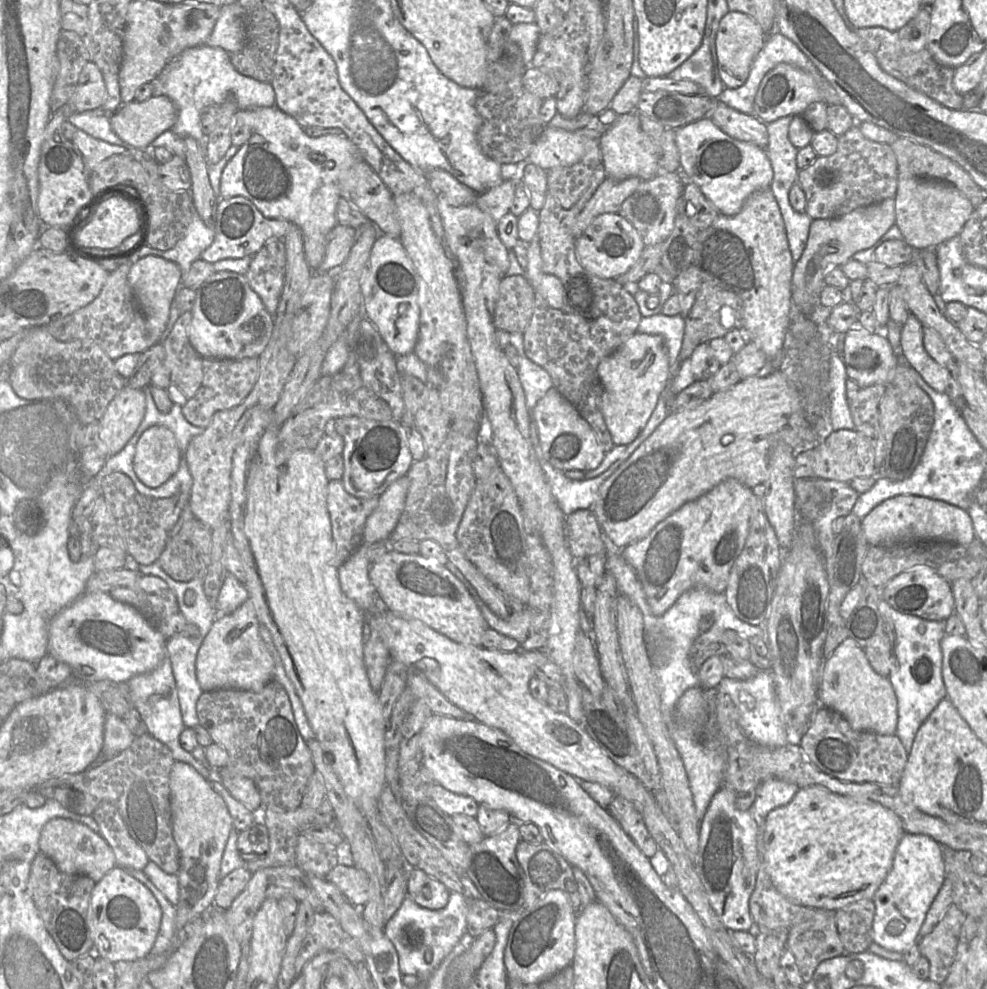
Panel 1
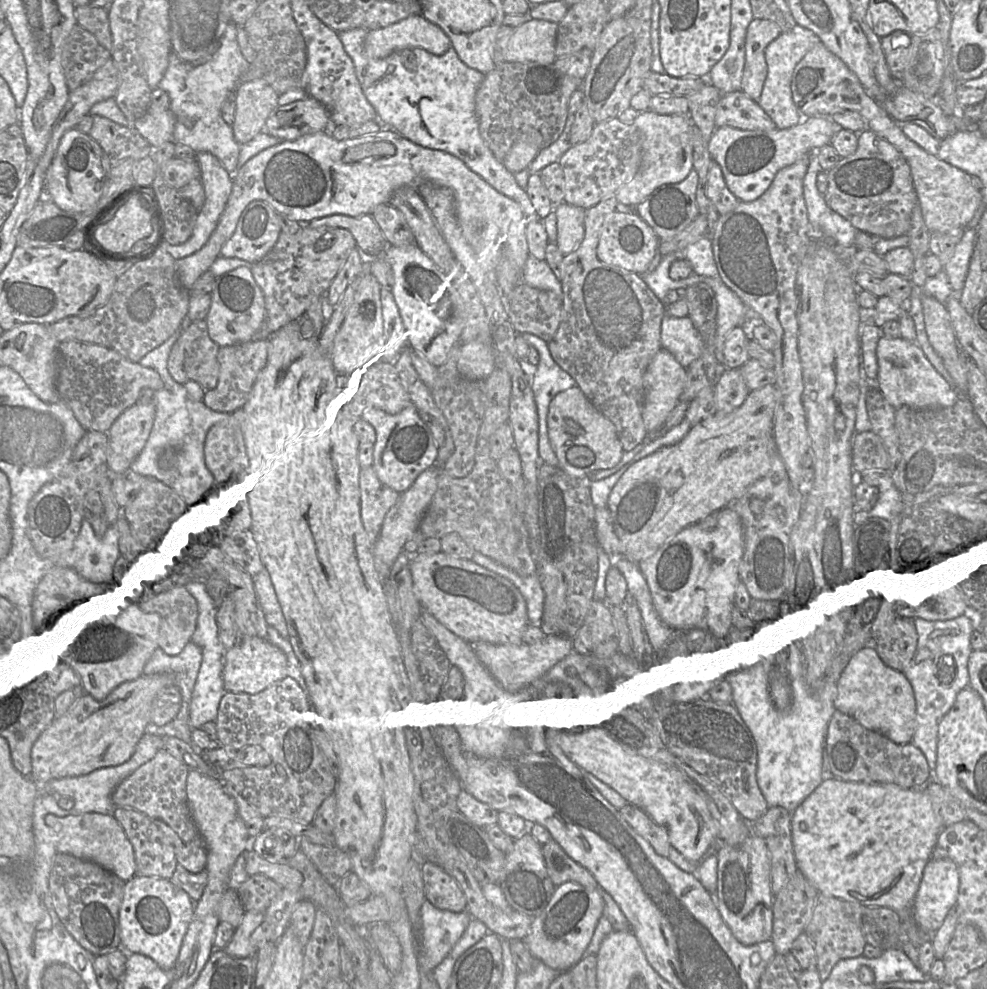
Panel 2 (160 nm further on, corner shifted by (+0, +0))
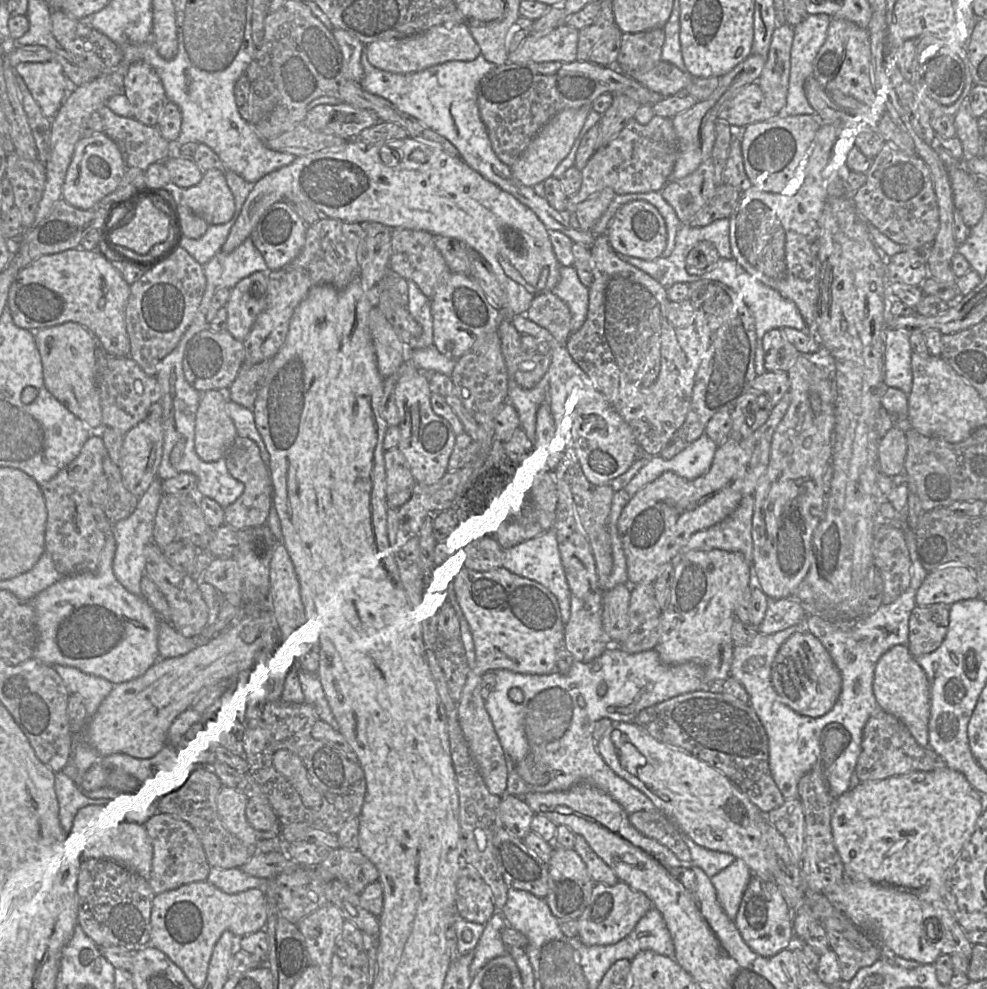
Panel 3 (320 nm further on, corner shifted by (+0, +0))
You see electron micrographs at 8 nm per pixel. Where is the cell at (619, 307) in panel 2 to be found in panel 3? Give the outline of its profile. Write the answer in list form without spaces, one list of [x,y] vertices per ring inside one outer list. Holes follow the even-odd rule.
[[[604,234],[595,237],[594,243],[590,247],[589,251],[593,261],[594,273],[593,280],[588,287],[589,303],[587,318],[581,328],[573,332],[569,337],[569,340],[566,344],[566,349],[575,363],[577,363],[579,367],[588,375],[595,387],[595,390],[610,402],[614,409],[629,425],[642,451],[647,456],[659,455],[661,450],[670,442],[673,436],[676,435],[676,432],[686,419],[691,404],[696,371],[691,367],[685,352],[677,340],[676,328],[674,328],[668,320],[667,309],[671,301],[667,296],[667,289],[646,273],[623,261],[620,256],[611,248],[608,243],[607,236]]]

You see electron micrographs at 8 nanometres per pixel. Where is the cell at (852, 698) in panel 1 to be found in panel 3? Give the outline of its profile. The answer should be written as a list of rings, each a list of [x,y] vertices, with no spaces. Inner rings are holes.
[[[906,645],[893,646],[878,660],[874,672],[873,693],[882,711],[898,718],[920,746],[928,746],[929,681]]]

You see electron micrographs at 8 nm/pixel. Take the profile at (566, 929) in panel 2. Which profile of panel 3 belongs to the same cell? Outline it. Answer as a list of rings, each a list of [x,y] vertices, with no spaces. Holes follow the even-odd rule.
[[[623,882],[612,886],[595,884],[588,906],[578,918],[578,933],[575,937],[587,946],[611,945],[628,936],[639,920],[654,909],[652,901],[643,893],[635,891]]]

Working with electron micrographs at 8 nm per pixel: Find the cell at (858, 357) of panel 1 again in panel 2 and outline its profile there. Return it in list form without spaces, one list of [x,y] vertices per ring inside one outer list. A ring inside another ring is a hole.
[[[880,338],[876,348],[878,389],[895,408],[945,408],[957,403],[962,395],[947,382],[916,343],[903,338]]]

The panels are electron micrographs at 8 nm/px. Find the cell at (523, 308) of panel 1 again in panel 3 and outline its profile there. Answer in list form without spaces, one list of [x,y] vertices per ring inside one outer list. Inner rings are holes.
[[[551,292],[535,294],[524,316],[548,330],[566,348],[573,333],[572,317],[567,305],[556,295]]]

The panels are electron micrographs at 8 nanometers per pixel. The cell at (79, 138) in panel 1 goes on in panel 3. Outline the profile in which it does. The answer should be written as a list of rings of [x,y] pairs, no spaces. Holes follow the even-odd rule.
[[[106,105],[97,110],[103,121],[103,132],[112,139],[120,149],[126,167],[136,167],[145,171],[151,164],[162,162],[169,155],[169,141],[164,139],[156,126],[147,126],[133,117],[115,114]]]

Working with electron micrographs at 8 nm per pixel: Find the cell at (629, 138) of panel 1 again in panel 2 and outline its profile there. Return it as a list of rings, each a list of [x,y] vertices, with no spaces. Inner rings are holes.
[[[651,110],[639,112],[632,124],[642,139],[642,159],[634,178],[624,184],[615,199],[625,206],[642,202],[660,186],[683,181],[693,169],[693,139],[695,126],[688,115],[662,115]]]

